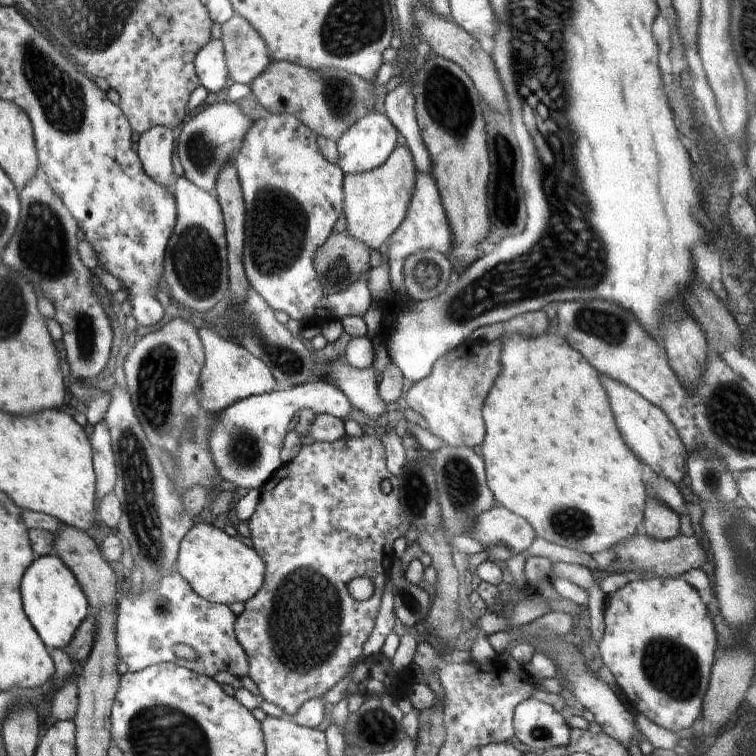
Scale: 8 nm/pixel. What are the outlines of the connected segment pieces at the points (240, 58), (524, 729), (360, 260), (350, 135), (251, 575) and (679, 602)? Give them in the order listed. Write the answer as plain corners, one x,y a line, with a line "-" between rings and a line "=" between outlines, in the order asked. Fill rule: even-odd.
238,14
224,22
221,31
230,80
251,85
252,80
260,76
271,62
262,36
=
534,698
522,700
514,710
515,740
535,752
568,746
571,728
564,717
548,702
=
345,230
334,232
318,248
314,256
314,268
322,292
344,292
360,278
362,272
371,270
370,250
=
374,110
370,111
364,118
356,121
346,130
346,132
337,140
338,162
336,165
344,175
373,171
382,166
392,150
401,140
399,132
385,114
376,114
=
194,524
179,544
175,567
194,592
211,603
246,602
264,584
264,561
240,536
231,537
210,524
=
680,577
630,579
624,588
607,597
604,622
604,636
598,650
627,700
634,701
636,711
656,726
674,732
688,729
701,717
703,698
718,651
714,623
698,591

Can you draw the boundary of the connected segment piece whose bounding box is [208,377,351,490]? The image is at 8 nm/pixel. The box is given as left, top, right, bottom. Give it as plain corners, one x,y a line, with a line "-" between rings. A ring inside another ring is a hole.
319,377
296,385
292,390
278,390
243,398
228,406
226,412
220,412
208,436
208,448
220,478
231,482
234,490
260,489
273,472
282,466
280,454
288,432
287,425
302,408
310,408
315,415
329,414
343,421
346,421
351,409
348,398
336,388
335,378
326,382

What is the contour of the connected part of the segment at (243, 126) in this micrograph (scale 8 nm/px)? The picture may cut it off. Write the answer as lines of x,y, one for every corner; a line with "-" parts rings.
223,101
204,107
202,112
184,123
180,136
175,140
175,153
184,169
183,176
198,188
215,195
218,174
235,160
235,155
244,144
246,134
252,126
253,117
242,112
239,102

